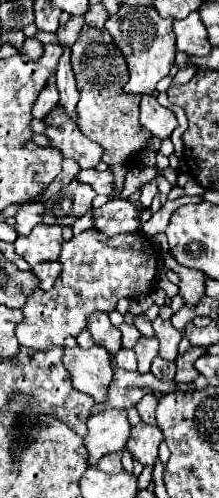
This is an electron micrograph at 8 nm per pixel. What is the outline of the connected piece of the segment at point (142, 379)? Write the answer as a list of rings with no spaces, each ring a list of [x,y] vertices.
[[[115,367],[115,377],[109,387],[109,401],[95,405],[91,413],[105,409],[131,409],[147,393],[173,393],[177,389],[175,381],[161,381],[153,373],[137,373]]]

